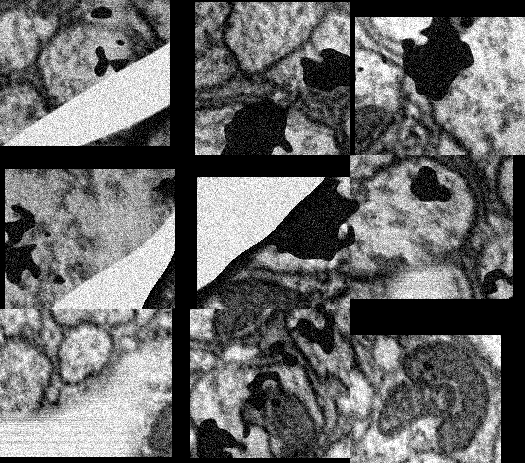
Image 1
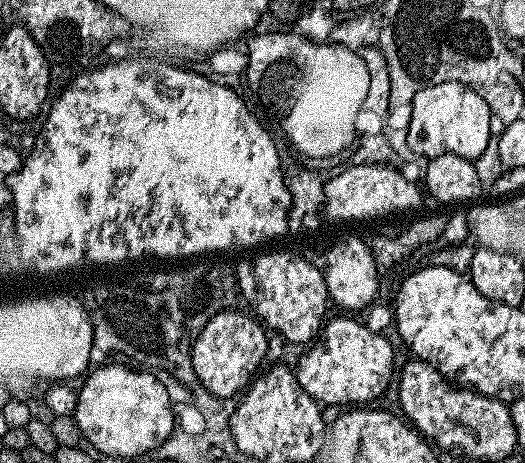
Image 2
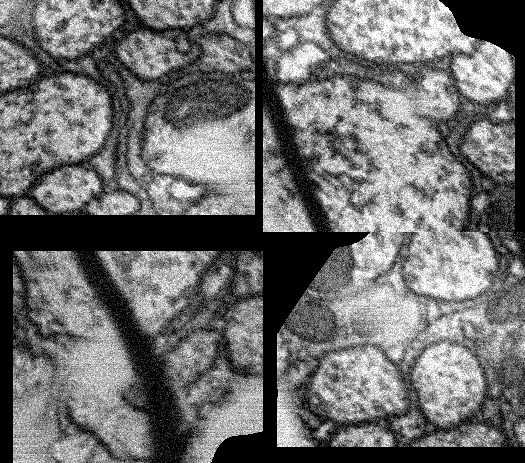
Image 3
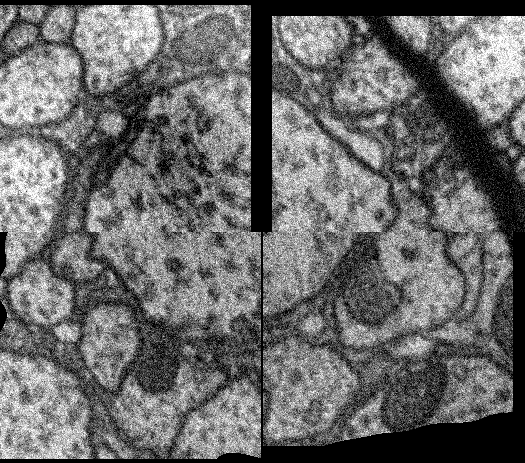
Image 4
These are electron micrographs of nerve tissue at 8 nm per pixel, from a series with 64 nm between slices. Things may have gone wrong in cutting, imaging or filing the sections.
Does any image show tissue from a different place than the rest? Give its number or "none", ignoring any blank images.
none

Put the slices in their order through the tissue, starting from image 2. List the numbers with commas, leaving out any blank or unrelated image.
2, 4, 1, 3

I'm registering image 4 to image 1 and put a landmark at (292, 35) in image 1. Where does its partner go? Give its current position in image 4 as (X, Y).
(204, 420)

